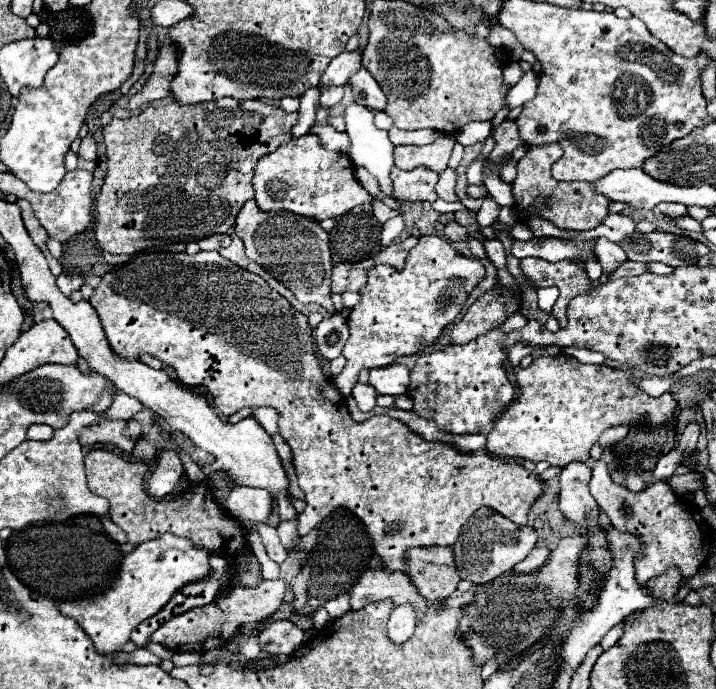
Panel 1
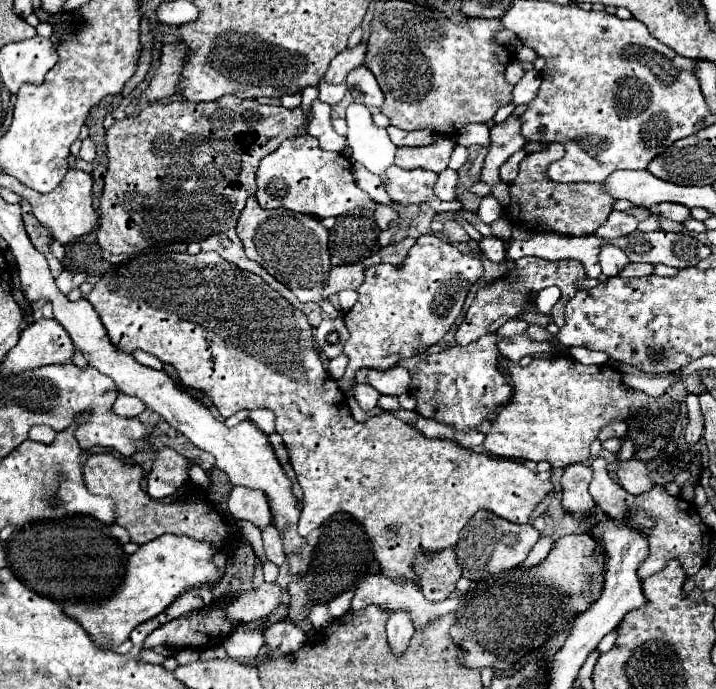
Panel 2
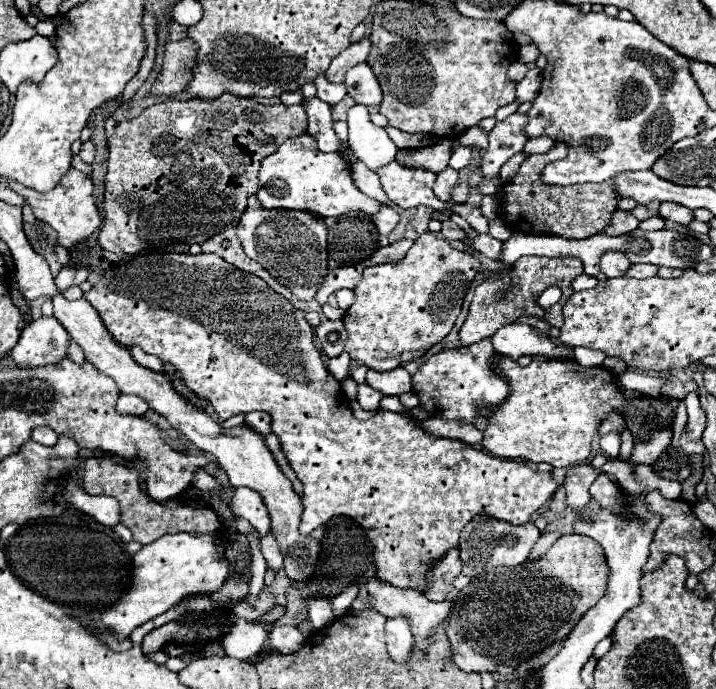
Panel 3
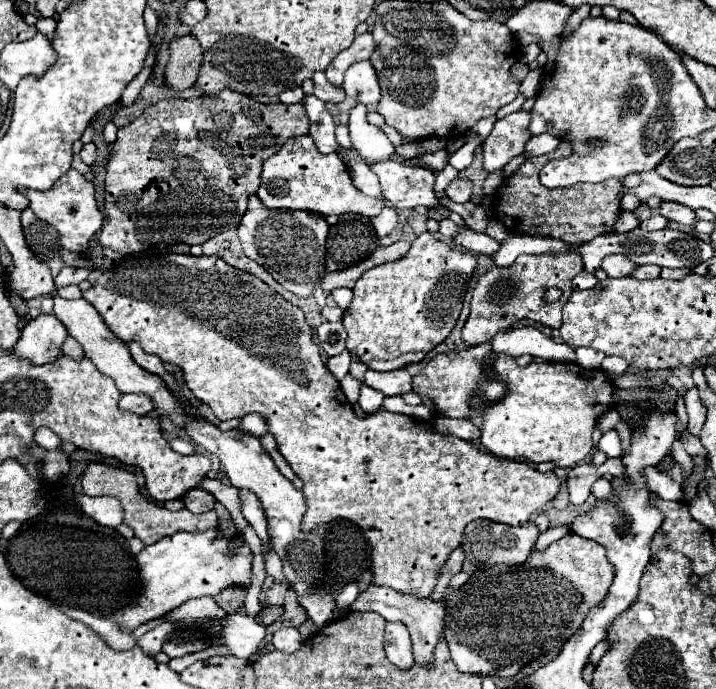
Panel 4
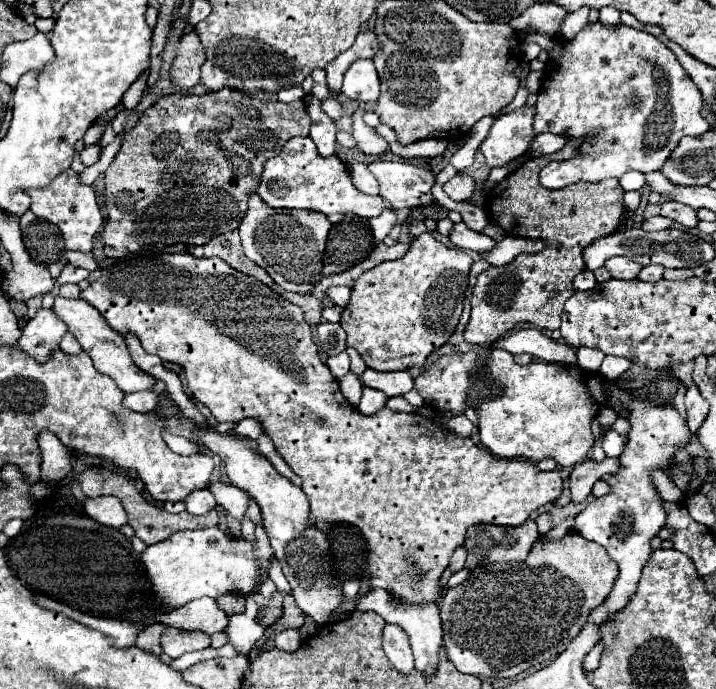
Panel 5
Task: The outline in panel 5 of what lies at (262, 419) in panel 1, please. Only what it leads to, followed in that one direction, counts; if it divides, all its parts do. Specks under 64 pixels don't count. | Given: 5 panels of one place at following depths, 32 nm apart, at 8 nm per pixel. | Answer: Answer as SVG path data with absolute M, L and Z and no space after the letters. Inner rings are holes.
M252 418L242 420L240 424L236 424L236 426L230 430L230 434L244 436L244 438L248 438L248 440L256 440L262 432L264 432L264 430L262 430L260 422L258 422L258 420L252 420Z

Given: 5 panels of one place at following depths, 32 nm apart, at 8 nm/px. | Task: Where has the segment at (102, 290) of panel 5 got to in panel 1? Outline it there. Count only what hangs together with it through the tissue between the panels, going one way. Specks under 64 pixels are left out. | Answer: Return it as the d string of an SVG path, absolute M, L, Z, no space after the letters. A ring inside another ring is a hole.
M186 252L138 254L102 276L102 282L90 296L90 304L96 308L116 354L128 360L138 360L138 354L150 354L162 360L178 372L178 380L184 386L204 388L214 398L220 414L232 416L240 408L274 408L280 416L278 430L292 450L298 484L306 494L306 508L298 518L298 534L306 536L336 508L346 508L364 522L374 550L388 572L408 574L406 554L410 548L452 546L460 528L482 506L516 524L526 524L534 502L546 490L546 482L518 462L492 454L460 452L446 442L428 442L396 418L374 416L362 424L354 422L343 401L332 404L332 399L343 397L322 372L306 316L294 310L258 274L242 270L218 252L198 252L194 256Z

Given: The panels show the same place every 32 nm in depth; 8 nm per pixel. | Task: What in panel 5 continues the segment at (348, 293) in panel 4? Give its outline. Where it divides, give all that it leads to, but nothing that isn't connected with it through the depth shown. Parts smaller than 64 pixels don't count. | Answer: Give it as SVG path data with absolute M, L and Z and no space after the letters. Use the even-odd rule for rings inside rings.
M330 286L328 290L324 290L324 296L330 298L336 306L344 308L350 300L350 288L342 288L342 286Z

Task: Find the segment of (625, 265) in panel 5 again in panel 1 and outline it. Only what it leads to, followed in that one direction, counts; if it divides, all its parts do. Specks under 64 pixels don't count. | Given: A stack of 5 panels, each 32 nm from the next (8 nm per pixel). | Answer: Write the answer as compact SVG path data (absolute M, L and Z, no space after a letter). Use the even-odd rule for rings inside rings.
M606 238L596 240L596 256L598 256L600 264L602 264L604 274L614 272L620 264L624 264L628 260L626 252L618 244L614 244L614 242L606 240Z

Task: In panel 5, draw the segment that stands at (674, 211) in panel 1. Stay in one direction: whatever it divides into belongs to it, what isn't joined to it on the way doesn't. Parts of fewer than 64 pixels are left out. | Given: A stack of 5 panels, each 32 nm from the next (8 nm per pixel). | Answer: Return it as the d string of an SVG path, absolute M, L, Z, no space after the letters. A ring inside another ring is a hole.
M676 200L664 202L660 214L666 216L666 218L672 218L674 222L682 224L684 228L696 228L696 226L698 226L696 210L694 210L694 208L688 208L686 204L680 204L680 202L676 202Z

